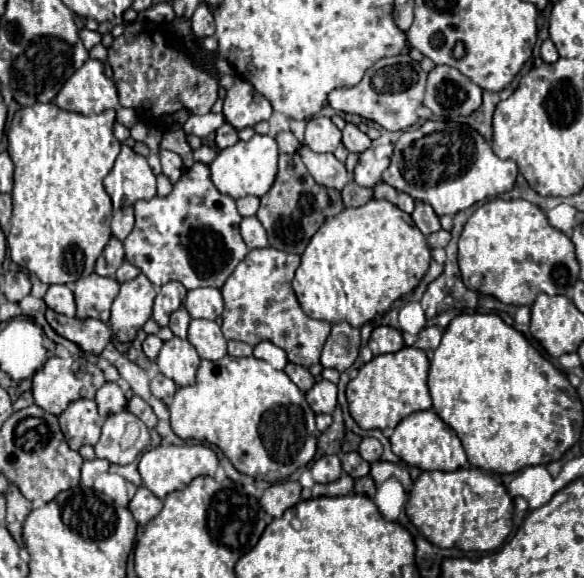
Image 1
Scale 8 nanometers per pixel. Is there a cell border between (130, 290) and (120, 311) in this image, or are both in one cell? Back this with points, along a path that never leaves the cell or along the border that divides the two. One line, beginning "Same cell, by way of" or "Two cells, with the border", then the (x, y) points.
Same cell, by way of (118, 306)

